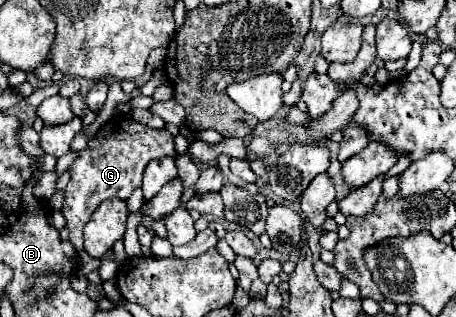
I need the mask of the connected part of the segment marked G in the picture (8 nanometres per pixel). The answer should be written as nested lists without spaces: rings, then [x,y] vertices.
[[[128,116],[110,118],[90,140],[88,148],[80,152],[80,156],[70,166],[70,182],[66,186],[62,214],[66,218],[66,226],[70,228],[70,242],[76,252],[84,250],[82,228],[90,220],[92,212],[108,198],[128,198],[136,186],[140,186],[142,172],[146,164],[154,158],[174,156],[174,136],[164,128],[154,130],[146,124],[132,122]]]

